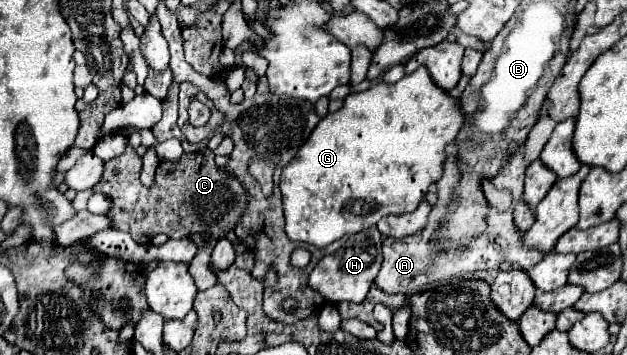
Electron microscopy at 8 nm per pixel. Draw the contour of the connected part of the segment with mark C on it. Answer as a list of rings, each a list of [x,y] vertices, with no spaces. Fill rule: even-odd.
[[[127,147],[123,155],[105,163],[103,179],[95,185],[95,191],[111,197],[111,209],[107,215],[115,221],[115,229],[129,231],[139,243],[151,243],[159,233],[165,233],[171,239],[189,237],[193,233],[199,233],[203,239],[219,239],[225,237],[227,231],[233,231],[247,211],[247,191],[235,177],[217,167],[215,155],[209,149],[185,153],[179,161],[161,161],[155,171],[155,185],[149,189],[139,179],[141,171],[143,159]],[[209,231],[221,233],[211,235]]]

